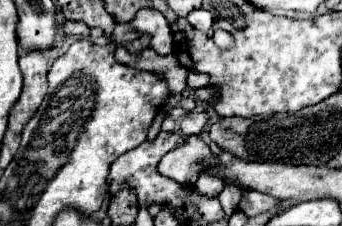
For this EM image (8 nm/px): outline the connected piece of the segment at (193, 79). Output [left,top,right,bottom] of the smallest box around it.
[186,72,208,88]

